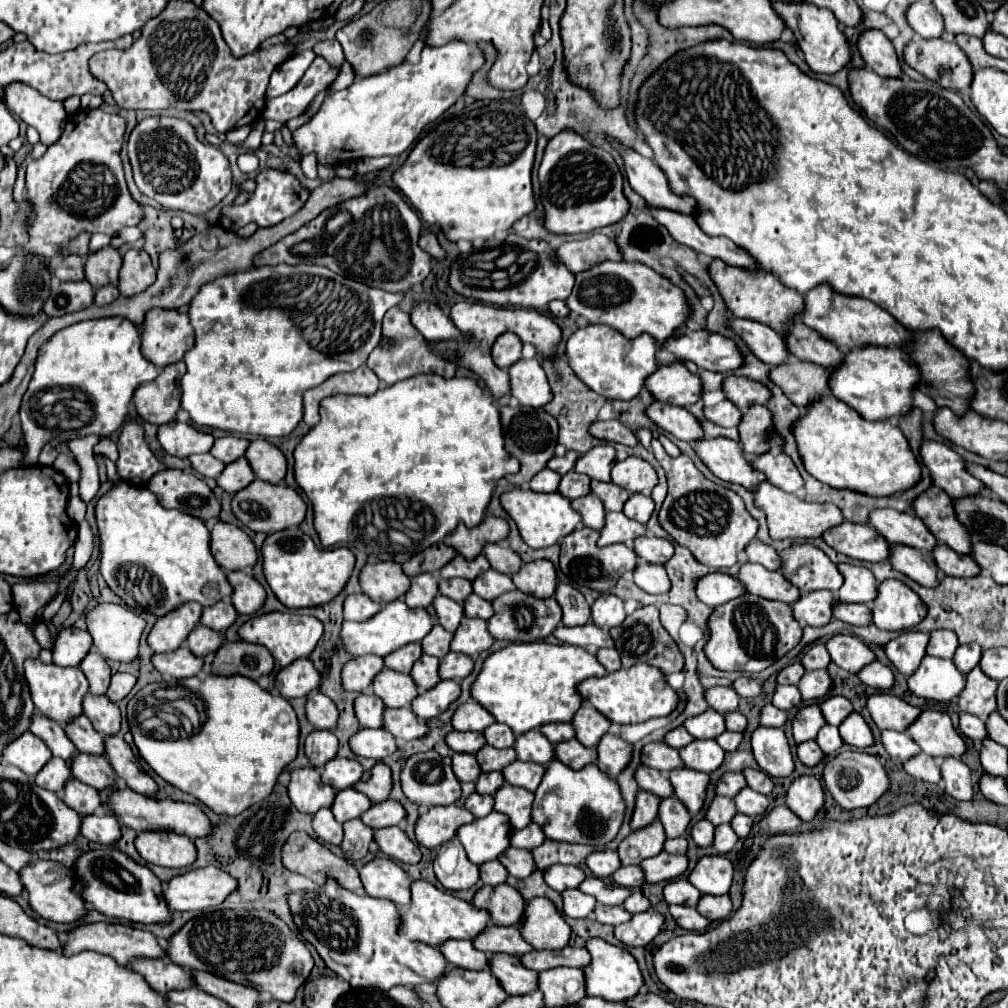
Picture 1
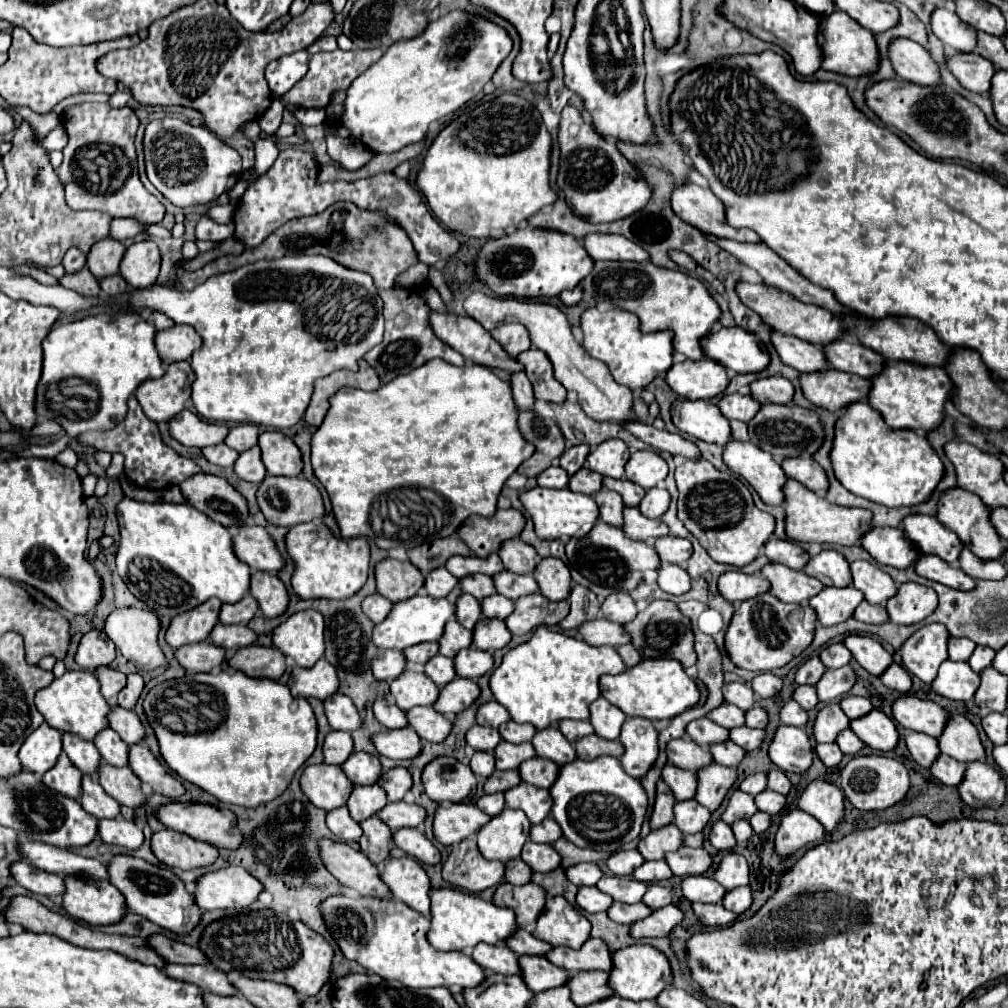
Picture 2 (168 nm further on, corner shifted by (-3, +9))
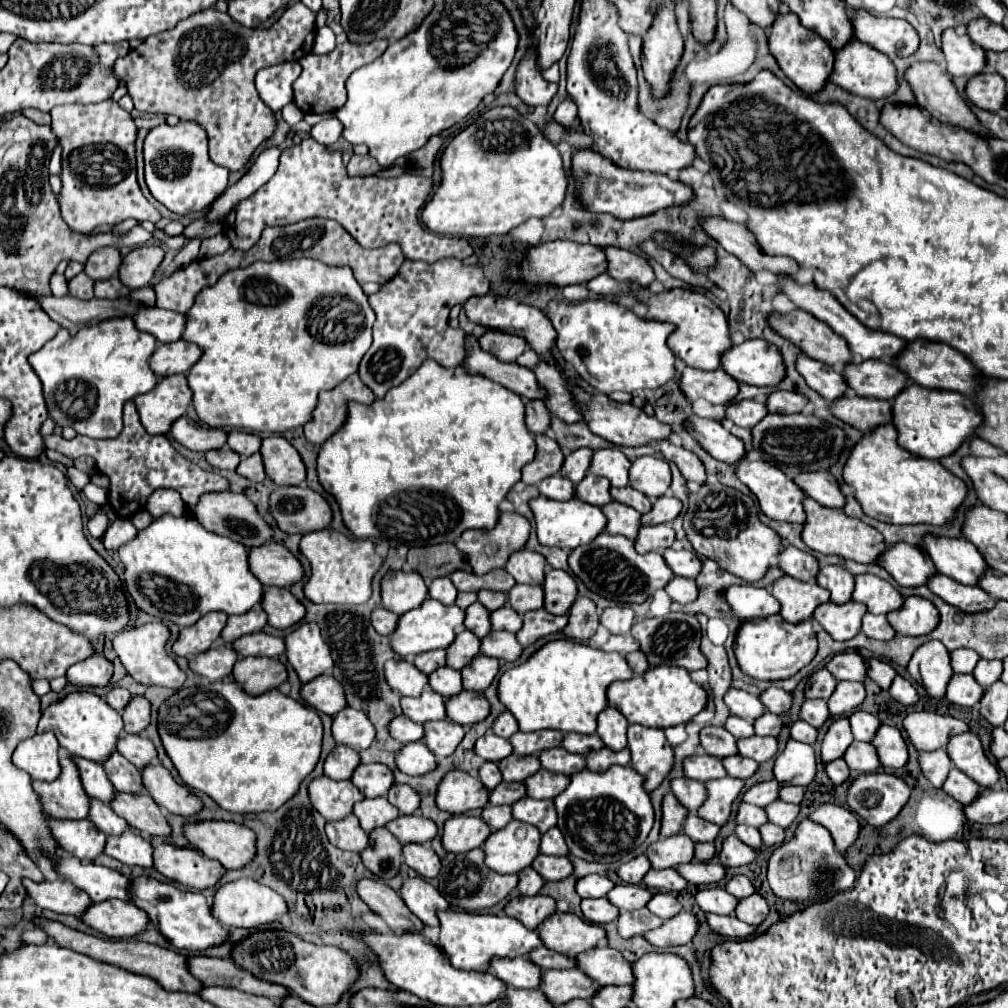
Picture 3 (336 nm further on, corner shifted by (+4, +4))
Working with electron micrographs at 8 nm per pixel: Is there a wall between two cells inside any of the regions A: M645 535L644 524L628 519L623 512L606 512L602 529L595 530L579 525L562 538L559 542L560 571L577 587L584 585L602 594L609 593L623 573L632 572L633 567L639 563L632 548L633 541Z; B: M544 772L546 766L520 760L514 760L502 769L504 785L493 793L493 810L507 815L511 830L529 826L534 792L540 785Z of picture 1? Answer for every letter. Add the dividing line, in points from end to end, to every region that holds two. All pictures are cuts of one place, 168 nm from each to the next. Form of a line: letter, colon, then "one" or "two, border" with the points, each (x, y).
A: two, border (599, 530), (596, 542), (599, 545), (604, 546), (614, 542), (623, 542), (631, 547)
B: two, border (504, 782), (522, 786), (533, 792)

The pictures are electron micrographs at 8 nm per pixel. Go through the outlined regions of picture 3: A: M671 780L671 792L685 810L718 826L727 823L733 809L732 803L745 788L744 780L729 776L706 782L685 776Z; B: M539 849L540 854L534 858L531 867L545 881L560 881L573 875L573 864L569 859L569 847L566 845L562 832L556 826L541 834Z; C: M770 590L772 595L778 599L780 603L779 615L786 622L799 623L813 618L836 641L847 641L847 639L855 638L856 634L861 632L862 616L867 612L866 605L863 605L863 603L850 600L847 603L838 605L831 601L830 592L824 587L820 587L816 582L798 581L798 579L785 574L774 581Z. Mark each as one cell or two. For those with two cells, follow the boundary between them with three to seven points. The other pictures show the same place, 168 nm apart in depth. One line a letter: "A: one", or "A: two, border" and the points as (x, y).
A: two, border (704, 782), (706, 796), (696, 812)
B: two, border (540, 853), (554, 854), (568, 856)
C: two, border (830, 601), (827, 600), (819, 605), (813, 611), (813, 617)

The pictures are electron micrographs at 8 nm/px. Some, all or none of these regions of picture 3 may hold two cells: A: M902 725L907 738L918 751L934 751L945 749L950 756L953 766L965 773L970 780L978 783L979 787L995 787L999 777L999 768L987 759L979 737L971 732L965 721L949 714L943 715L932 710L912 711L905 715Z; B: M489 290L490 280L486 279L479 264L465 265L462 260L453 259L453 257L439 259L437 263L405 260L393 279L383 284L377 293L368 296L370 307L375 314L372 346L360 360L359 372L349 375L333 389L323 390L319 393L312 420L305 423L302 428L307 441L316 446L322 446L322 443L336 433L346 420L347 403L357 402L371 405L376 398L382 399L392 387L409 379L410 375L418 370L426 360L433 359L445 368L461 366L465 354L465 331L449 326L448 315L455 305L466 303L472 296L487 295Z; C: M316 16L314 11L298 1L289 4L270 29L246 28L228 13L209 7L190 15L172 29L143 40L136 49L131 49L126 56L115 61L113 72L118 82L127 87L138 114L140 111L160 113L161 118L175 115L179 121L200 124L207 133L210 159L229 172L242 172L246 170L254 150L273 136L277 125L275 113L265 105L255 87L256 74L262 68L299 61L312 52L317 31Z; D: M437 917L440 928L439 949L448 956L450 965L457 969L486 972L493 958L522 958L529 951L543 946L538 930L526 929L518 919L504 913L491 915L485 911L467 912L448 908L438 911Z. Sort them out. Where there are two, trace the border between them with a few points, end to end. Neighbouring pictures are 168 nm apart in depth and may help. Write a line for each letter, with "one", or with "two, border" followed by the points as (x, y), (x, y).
A: two, border (969, 730), (955, 734), (945, 744), (945, 748)
B: two, border (359, 372), (361, 380), (377, 397)
C: one
D: one

